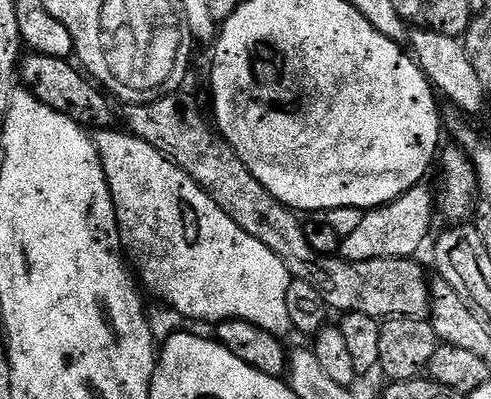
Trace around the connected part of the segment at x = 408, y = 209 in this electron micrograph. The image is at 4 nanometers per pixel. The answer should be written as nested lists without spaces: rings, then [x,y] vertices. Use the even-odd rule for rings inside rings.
[[[425,186],[409,188],[396,200],[380,208],[365,211],[364,216],[352,228],[352,233],[340,241],[339,255],[346,260],[364,262],[378,258],[412,258],[424,244],[428,231],[432,228],[432,210],[434,214],[434,192]]]

